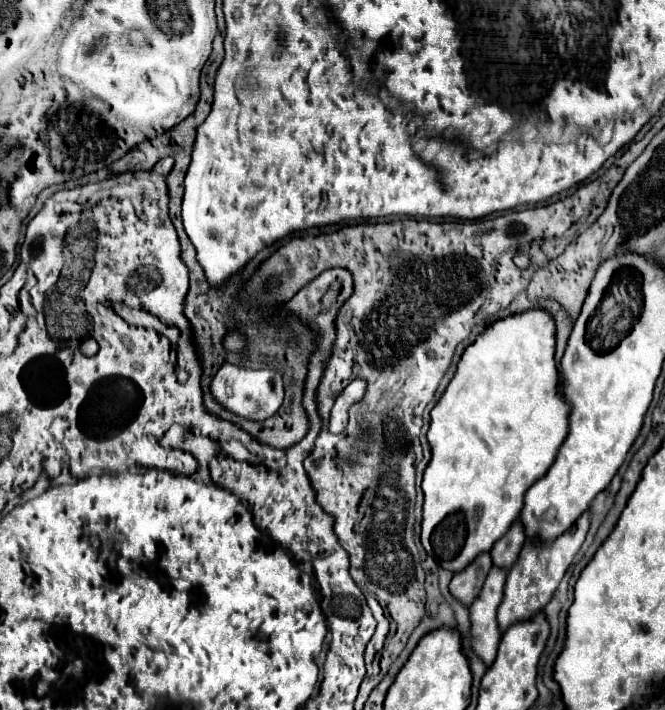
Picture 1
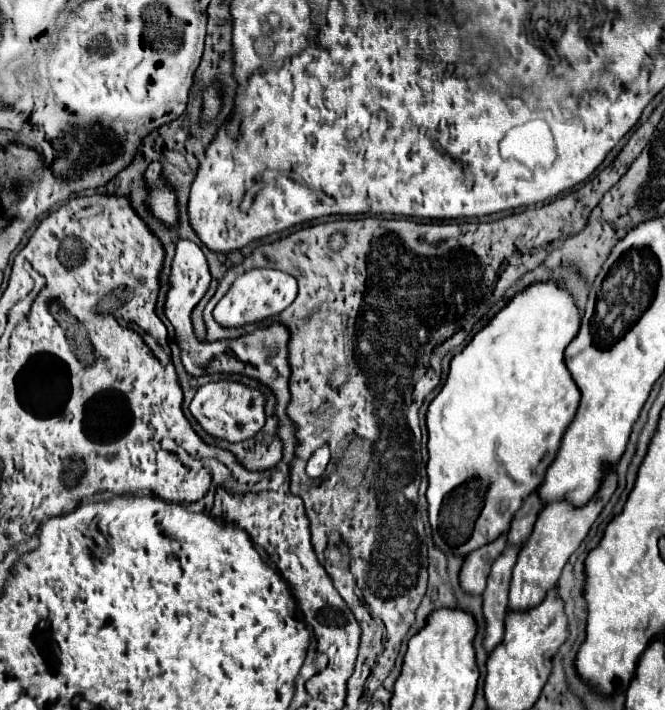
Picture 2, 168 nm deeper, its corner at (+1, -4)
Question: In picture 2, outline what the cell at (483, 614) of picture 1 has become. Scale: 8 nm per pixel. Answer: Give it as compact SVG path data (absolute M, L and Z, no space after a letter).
M507 545L505 551L491 565L491 573L487 579L487 589L483 593L483 613L487 619L485 633L485 649L491 653L503 639L505 633L505 615L507 615L507 595L511 583L511 571L517 561L517 555L523 545Z

